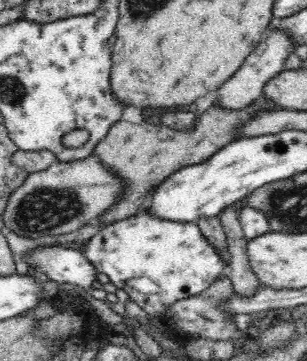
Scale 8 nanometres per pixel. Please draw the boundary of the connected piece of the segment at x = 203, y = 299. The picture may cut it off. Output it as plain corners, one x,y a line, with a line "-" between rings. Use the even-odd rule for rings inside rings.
217,277
217,280
204,289
200,295
195,295
184,300
176,301
169,308
163,309
159,316
166,326
167,335
172,336
175,342
182,342
183,345
190,343
193,339
204,339
216,341
233,342
242,337
245,331
240,330
234,322
237,313
226,311
222,305
228,302
235,295
235,290
230,279

